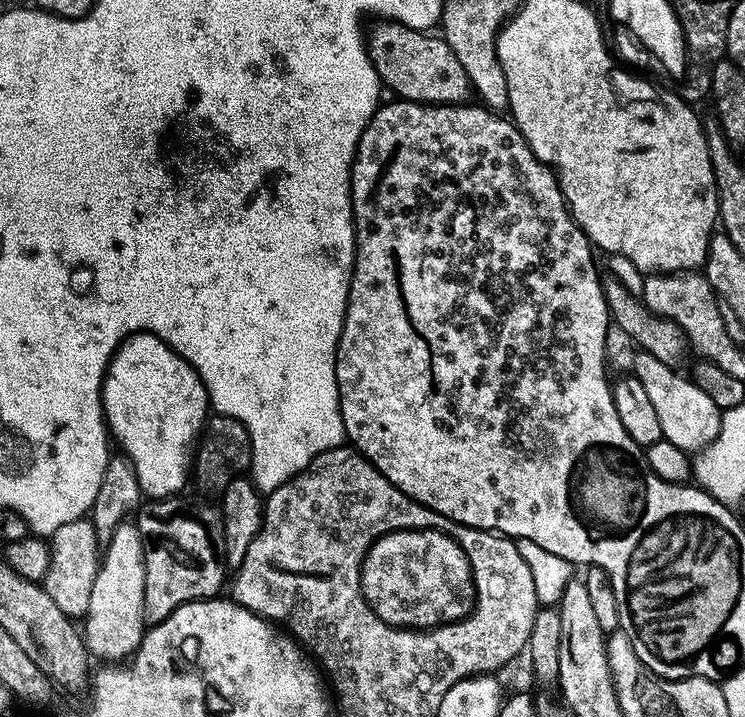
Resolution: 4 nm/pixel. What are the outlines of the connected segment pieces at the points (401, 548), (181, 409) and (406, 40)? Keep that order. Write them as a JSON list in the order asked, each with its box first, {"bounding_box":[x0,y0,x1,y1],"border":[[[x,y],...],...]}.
[{"bounding_box":[360,532,476,630],"border":[[[392,532],[389,536],[384,536],[376,545],[370,549],[368,556],[364,559],[364,567],[360,570],[360,589],[364,591],[364,601],[378,614],[382,622],[386,622],[391,628],[407,628],[409,630],[431,630],[443,628],[445,624],[459,624],[462,620],[467,620],[476,606],[476,583],[474,574],[470,566],[470,558],[462,550],[454,538],[450,538],[441,532]]]},{"bounding_box":[104,332,210,501],"border":[[[142,332],[116,352],[104,377],[104,418],[121,453],[136,468],[141,493],[149,501],[181,495],[194,472],[202,433],[210,419],[210,401],[202,378],[162,338]]]},{"bounding_box":[366,22,474,106],"border":[[[391,22],[377,23],[377,28],[367,33],[366,43],[368,56],[372,60],[374,70],[380,75],[380,83],[385,89],[397,92],[401,101],[409,104],[435,104],[437,106],[464,106],[473,99],[474,89],[462,62],[458,62],[458,54],[450,50],[450,46],[439,35],[429,34],[419,28],[408,28],[404,24]]]}]

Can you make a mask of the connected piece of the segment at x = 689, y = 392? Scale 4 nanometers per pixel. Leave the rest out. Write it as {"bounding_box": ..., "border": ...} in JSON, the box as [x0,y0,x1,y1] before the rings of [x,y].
{"bounding_box":[633,351,723,454],"border":[[[639,351],[633,373],[646,388],[650,402],[661,421],[664,440],[685,454],[697,454],[709,447],[721,434],[723,409],[715,405],[702,390],[679,371],[666,366],[648,352]]]}

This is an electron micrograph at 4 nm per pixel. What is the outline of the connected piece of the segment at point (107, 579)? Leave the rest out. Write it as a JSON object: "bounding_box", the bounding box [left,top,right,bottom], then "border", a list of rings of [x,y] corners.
{"bounding_box":[84,532,146,664],"border":[[[138,532],[116,533],[108,541],[103,553],[92,590],[90,608],[84,620],[85,643],[91,657],[118,664],[131,659],[140,649],[146,635],[145,586],[144,537]]]}

